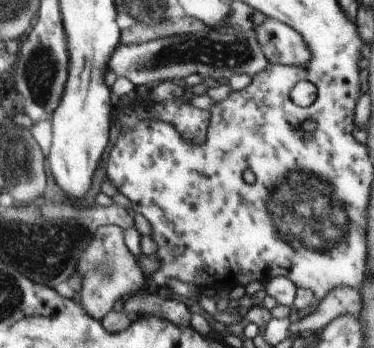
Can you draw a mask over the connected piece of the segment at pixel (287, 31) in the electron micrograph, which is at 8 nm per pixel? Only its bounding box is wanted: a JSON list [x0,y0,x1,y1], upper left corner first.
[253,19,312,67]

